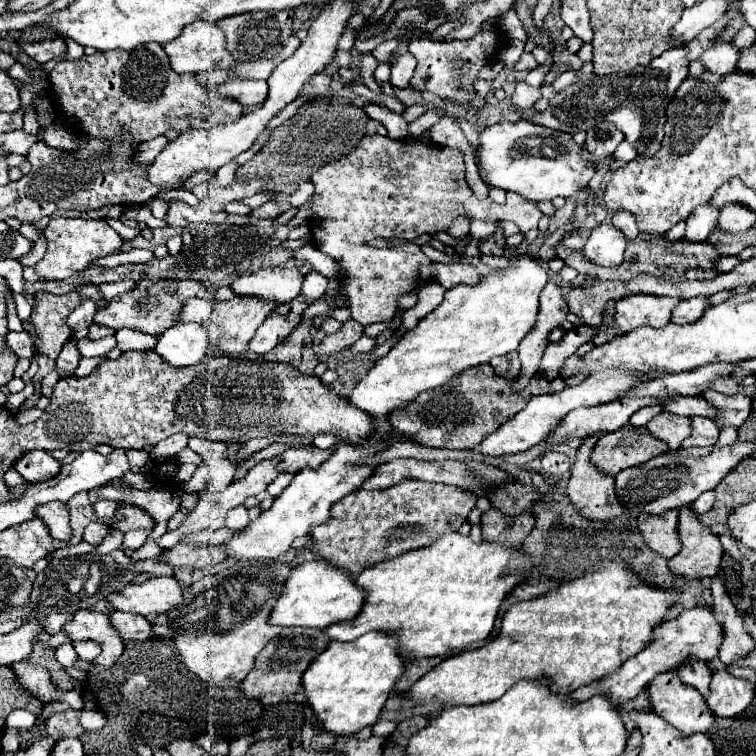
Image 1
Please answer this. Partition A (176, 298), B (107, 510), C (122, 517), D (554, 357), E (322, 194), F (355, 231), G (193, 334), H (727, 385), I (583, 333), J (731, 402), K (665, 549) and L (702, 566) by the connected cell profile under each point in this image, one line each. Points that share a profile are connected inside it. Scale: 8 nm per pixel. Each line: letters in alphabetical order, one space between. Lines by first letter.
A
B
C
D I
E F
G
H
J
K
L

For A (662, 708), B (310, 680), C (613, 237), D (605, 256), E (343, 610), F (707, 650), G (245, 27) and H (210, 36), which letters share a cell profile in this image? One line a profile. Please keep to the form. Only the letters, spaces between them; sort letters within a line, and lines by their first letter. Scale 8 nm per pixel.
A
B
C D
E
F
G
H

